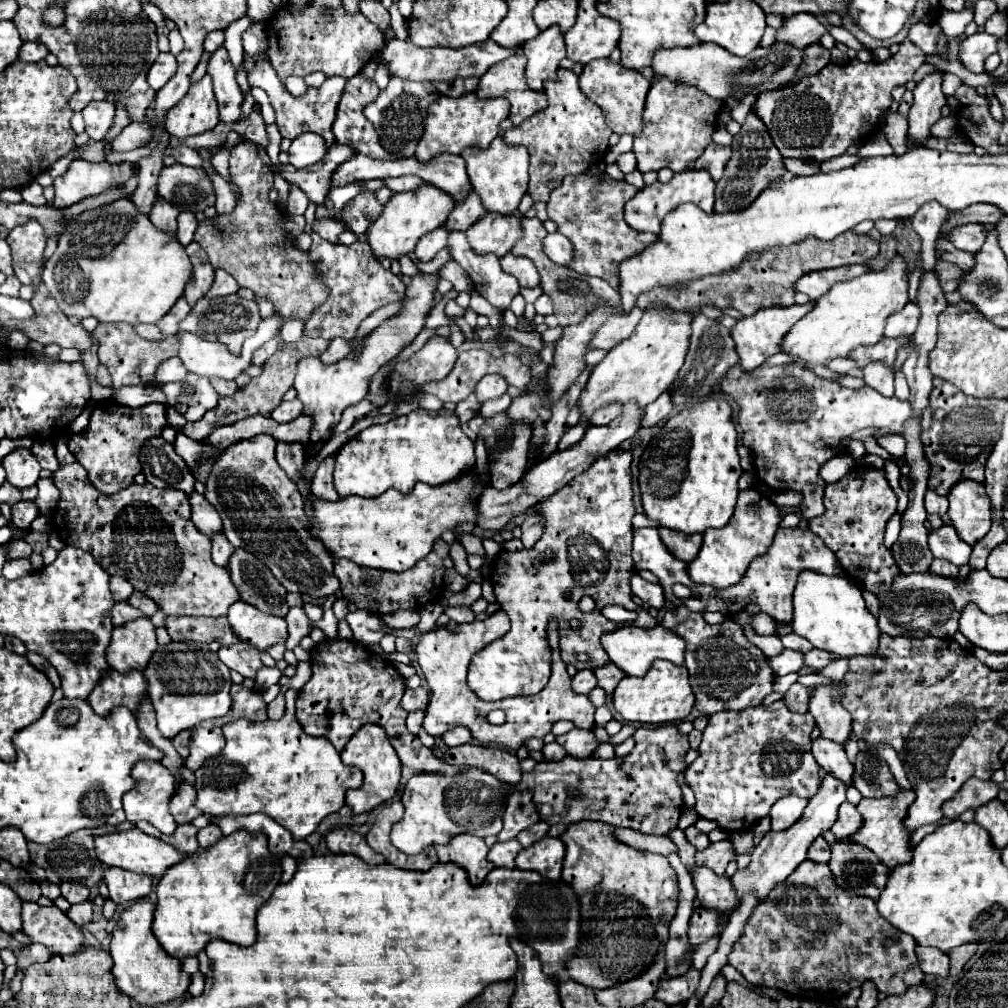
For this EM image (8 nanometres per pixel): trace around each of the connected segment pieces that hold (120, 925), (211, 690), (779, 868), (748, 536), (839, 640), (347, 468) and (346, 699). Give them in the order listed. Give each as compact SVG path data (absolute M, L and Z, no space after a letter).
M148 901L132 903L130 909L126 909L120 915L110 943L110 957L114 961L110 975L114 977L114 985L120 989L120 993L128 995L138 1005L144 1007L170 1003L182 997L190 985L190 975L182 971L180 961L164 953L158 939L154 937L152 915L154 915L154 903Z
M182 641L158 647L144 671L144 677L156 711L158 731L168 739L184 729L196 727L200 721L222 717L230 711L230 671L206 643Z
M826 773L824 779L822 779L822 785L820 785L820 791L808 801L800 821L796 821L792 827L788 827L780 833L778 831L766 833L764 839L752 851L752 863L744 869L738 869L730 877L732 887L736 889L736 895L742 899L746 893L754 893L760 901L764 901L764 897L768 897L768 893L778 883L782 883L806 859L806 851L812 845L812 841L818 835L822 835L822 831L832 827L832 823L838 817L838 807L844 801L846 801L846 785L840 785L840 781L836 781L836 777Z
M754 489L740 491L738 503L734 507L734 515L728 521L728 525L722 529L708 529L704 533L704 541L702 541L698 557L688 563L690 579L694 583L712 585L718 589L738 583L740 577L744 575L748 563L754 557L768 551L768 547L772 545L774 533L778 529L778 523L780 523L780 511L768 497L760 495Z
M806 569L798 577L794 591L794 633L806 637L814 647L830 651L838 657L852 655L872 655L878 649L878 621L868 613L864 605L862 591L852 585L846 577L826 577L822 573L812 573Z
M418 409L384 425L370 425L346 441L336 451L334 487L342 499L350 495L376 497L390 487L410 493L416 481L440 485L456 479L458 473L470 467L474 467L474 443L464 435L458 417Z
M326 639L322 643L318 643L312 651L310 651L310 665L312 665L312 677L310 681L300 689L298 699L296 699L296 719L302 725L304 733L314 735L314 737L326 737L338 751L344 749L344 745L350 741L350 737L364 725L364 723L376 723L380 727L386 729L392 747L396 749L402 765L414 769L414 771L436 771L436 773L444 773L444 775L456 775L460 771L470 769L468 765L462 765L460 769L456 769L456 765L448 765L444 759L436 757L434 751L426 745L420 743L420 739L412 733L408 733L406 729L406 711L400 707L400 699L406 691L404 685L404 677L396 671L396 667L388 661L380 661L374 663L372 661L372 651L356 641L342 641L342 639Z

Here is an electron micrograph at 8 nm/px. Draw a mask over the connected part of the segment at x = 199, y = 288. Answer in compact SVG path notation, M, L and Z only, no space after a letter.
M196 241L186 245L184 249L186 249L186 253L190 257L190 263L192 263L192 277L186 283L184 297L190 305L194 305L210 289L210 285L214 281L214 269L208 261L208 255L204 253L204 249Z

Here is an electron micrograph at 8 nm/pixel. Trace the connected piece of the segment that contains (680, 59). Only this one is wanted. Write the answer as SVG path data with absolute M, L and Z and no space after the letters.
M776 41L774 45L770 47L758 47L754 49L750 55L746 57L736 57L732 53L728 53L726 49L720 49L720 45L712 45L712 43L700 43L700 45L694 45L694 47L686 47L686 49L662 49L654 55L654 61L652 61L652 69L656 73L656 77L670 77L672 81L684 81L684 83L690 83L690 85L696 85L698 89L702 89L704 93L708 93L710 97L714 99L726 99L728 95L732 97L744 97L744 95L758 95L762 91L768 91L768 89L776 89L788 81L794 81L796 77L796 69L800 69L800 61L802 61L802 49L796 49L794 45L784 45L782 41Z

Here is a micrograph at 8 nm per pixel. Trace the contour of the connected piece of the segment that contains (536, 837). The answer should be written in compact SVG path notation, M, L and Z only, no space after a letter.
M538 821L536 825L532 825L532 827L528 827L524 833L520 833L516 839L520 841L520 845L522 847L528 847L530 843L536 843L536 841L540 841L546 833L548 833L548 825L544 823L544 821Z

